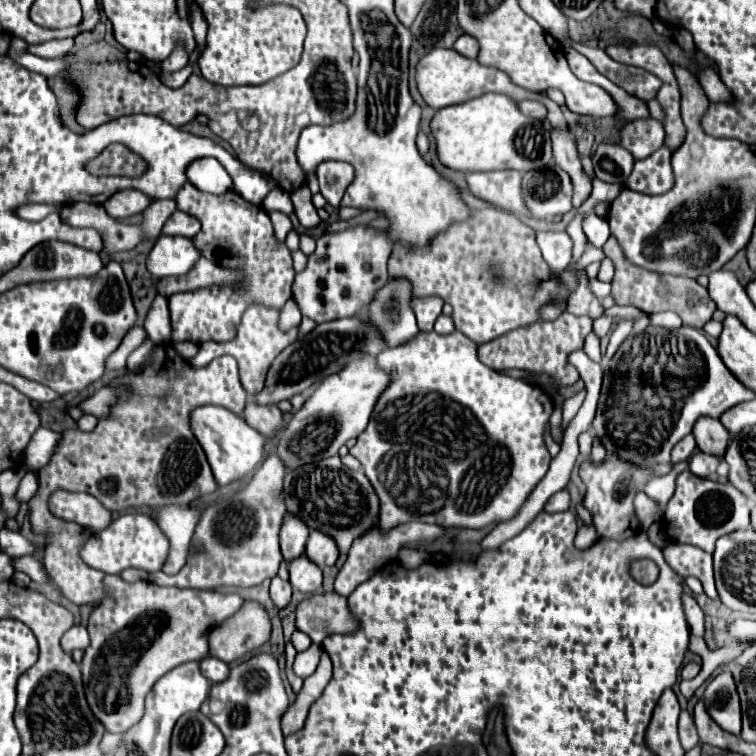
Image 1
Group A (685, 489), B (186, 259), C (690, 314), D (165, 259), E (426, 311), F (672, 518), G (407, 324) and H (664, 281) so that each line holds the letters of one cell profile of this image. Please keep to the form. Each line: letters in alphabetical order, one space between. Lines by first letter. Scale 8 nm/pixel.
A F
B D
C H
E
G

